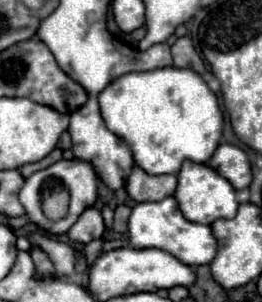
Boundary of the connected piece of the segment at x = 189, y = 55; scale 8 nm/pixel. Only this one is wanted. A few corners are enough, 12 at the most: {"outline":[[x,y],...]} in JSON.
{"outline":[[189,37],[171,47],[173,65],[205,73],[205,63]]}

